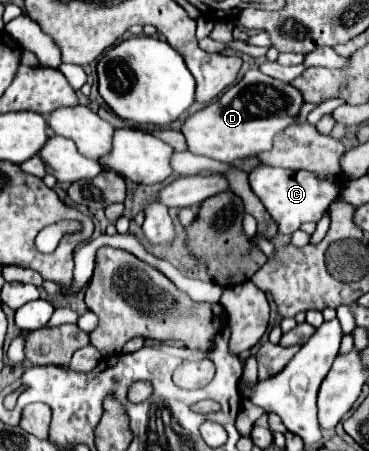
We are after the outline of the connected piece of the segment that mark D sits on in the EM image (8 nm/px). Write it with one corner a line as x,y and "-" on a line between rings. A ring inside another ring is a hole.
250,69
242,81
232,85
216,101
194,111
182,123
180,131
186,137
190,153
232,163
236,159
256,157
262,151
270,151
274,135
286,125
296,123
302,103
304,99
300,91
290,83
262,75
258,69

